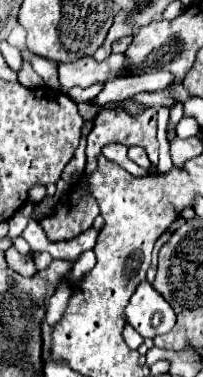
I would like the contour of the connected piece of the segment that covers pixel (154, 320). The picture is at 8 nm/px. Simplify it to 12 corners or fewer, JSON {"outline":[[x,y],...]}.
{"outline":[[145,280],[127,304],[127,322],[143,338],[167,334],[173,308]]}

